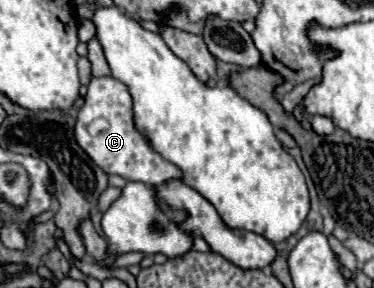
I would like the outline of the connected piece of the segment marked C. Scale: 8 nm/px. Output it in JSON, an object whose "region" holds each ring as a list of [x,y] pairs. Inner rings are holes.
{"region":[[[100,77],[90,81],[88,95],[78,113],[74,133],[78,145],[108,175],[116,173],[126,181],[142,181],[152,187],[166,183],[168,179],[182,179],[182,171],[162,159],[156,151],[152,151],[142,139],[142,135],[136,131],[132,115],[132,97],[126,85],[114,77]],[[92,125],[98,125],[98,129],[92,129]]]}

